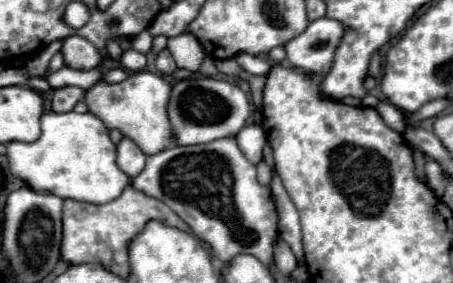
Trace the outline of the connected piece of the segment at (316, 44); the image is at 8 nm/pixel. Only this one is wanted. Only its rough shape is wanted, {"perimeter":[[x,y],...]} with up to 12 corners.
{"perimeter":[[319,18],[285,44],[287,60],[327,74],[345,26]]}

